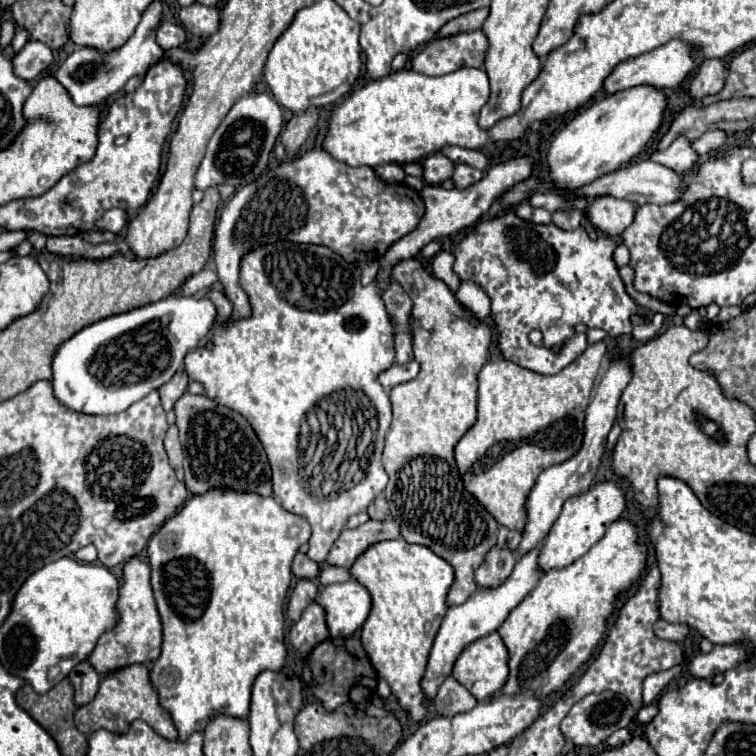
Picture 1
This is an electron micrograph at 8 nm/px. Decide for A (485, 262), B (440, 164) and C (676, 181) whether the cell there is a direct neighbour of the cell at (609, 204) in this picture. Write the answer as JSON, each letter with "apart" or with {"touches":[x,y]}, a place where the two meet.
{"A":{"touches":[609,235]},"B":"apart","C":{"touches":[618,197]}}

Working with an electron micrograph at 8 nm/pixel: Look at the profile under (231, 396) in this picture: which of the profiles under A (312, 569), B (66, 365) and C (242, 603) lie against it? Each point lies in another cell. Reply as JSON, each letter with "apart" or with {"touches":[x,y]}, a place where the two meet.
{"A":{"touches":[313,560]},"B":{"touches":[216,312]},"C":{"touches":[296,514]}}

